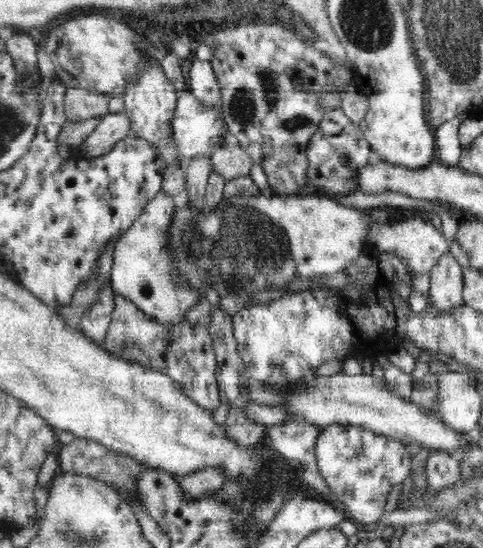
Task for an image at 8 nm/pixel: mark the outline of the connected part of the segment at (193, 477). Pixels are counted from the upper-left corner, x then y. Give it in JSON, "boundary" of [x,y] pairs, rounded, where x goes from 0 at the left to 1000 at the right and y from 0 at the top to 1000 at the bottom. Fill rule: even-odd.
{"boundary":[[[420,854],[379,867],[369,878],[387,907],[414,911],[453,894],[472,878],[472,872],[466,856]]]}

